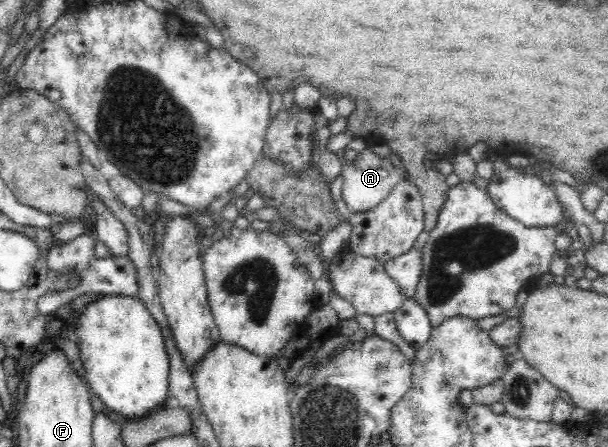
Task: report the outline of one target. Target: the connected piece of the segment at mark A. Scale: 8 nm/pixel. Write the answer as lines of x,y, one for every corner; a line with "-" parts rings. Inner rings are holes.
368,146
362,152
350,155
350,163
341,168
341,176
344,179
341,196
348,209
354,213
373,209
402,181
401,173
392,165
390,158
378,157

